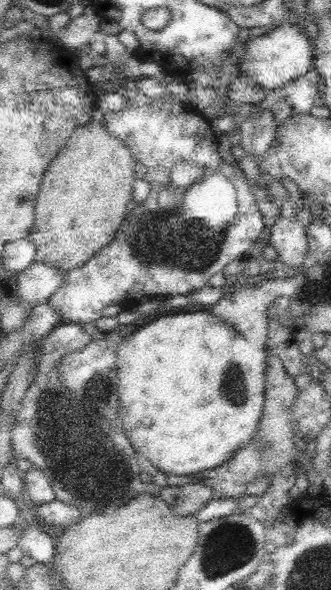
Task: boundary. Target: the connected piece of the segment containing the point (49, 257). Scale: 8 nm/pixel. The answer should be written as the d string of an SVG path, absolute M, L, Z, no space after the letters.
M91 121L80 125L74 129L74 132L69 138L69 143L63 146L63 151L49 163L49 167L43 173L43 179L41 179L41 185L39 185L39 191L37 193L37 199L35 203L35 221L33 221L33 227L27 238L35 244L35 262L43 262L47 265L55 266L55 268L67 273L70 269L78 268L80 265L89 261L95 252L106 247L114 239L115 233L118 233L119 227L122 225L123 217L129 212L127 210L127 202L130 199L131 191L133 191L133 181L135 181L135 167L136 159L133 158L131 150L127 148L127 145L123 141L119 140L119 136L111 134L107 131L102 121Z

